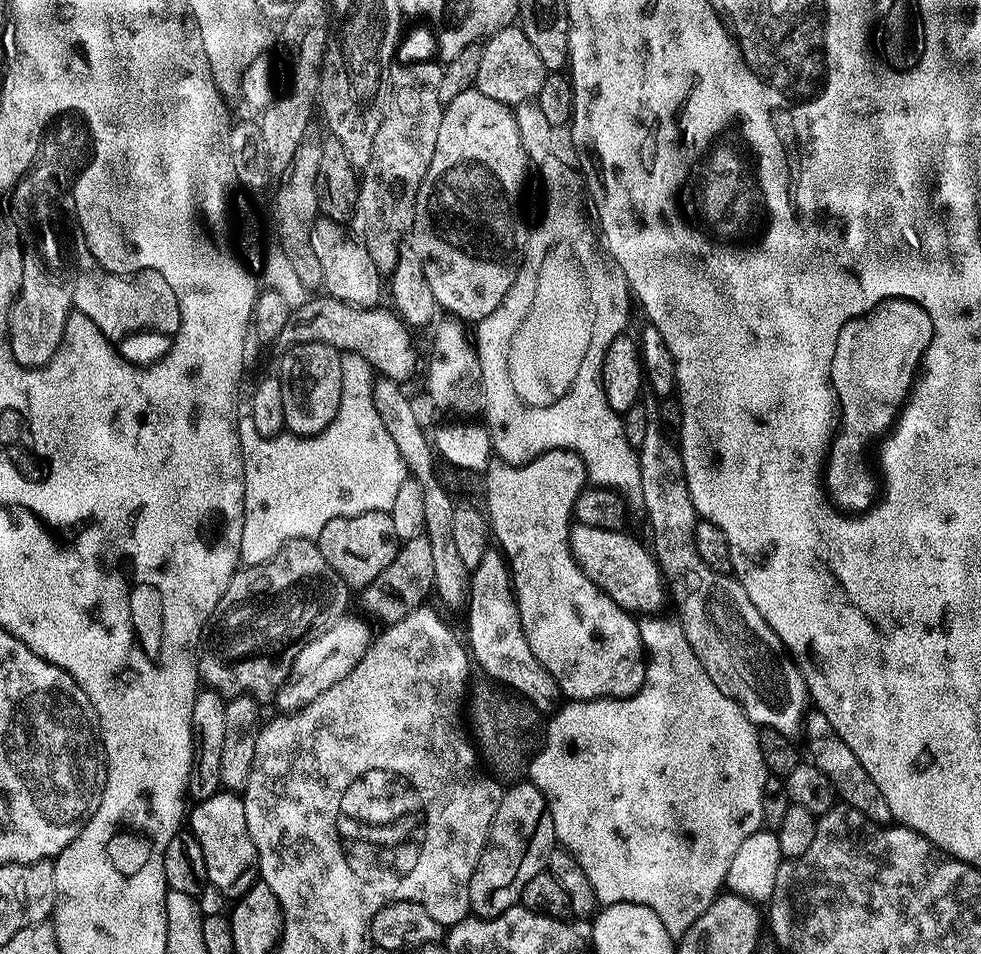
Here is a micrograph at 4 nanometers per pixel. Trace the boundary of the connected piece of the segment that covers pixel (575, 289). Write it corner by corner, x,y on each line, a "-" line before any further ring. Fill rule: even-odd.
559,154
548,156
546,162
539,164
538,172
544,179
544,217
529,234
528,244
526,240
523,245
520,269
506,298
492,314
475,325
474,347
480,360
483,392
482,420
492,440
492,451
503,463
525,464
542,452
567,450
579,456
587,479
593,485
615,488
621,495
636,498
640,495
640,458
637,449
626,438
621,413
614,411
606,402
604,383
600,380
606,350
610,342
627,329
624,327
628,324
628,311
634,308
634,300
629,288
594,288
596,300
592,300
592,288
588,288
588,256
592,256
592,248
600,248
602,244
597,239
597,229
590,220
588,225
584,217
586,196
582,191
582,176
573,165
572,168
-
588,304
596,304
596,336
588,351
586,366
577,376
572,395
556,401
556,396
574,376
588,344
592,324
-
523,403
544,405
527,408

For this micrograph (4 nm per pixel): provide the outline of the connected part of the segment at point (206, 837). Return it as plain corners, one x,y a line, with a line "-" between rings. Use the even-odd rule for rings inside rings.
221,790
210,798
191,805
186,816
190,835
202,846
202,859
206,862
206,874
211,887
219,890
229,901
239,900
260,875
258,850
250,830
246,826
246,810
243,799
235,791

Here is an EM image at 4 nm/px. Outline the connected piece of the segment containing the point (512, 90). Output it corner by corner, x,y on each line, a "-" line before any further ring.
519,26
499,28
487,37
482,47
482,63
478,66
474,87
486,94
486,98
494,98
494,102
509,106
535,101
538,90
542,90
546,69
542,58
538,58
538,50
530,46
530,38
526,38
524,31

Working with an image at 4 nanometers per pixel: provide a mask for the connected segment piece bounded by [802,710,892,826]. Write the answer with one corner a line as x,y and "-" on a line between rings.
815,710
809,711
802,721
803,736
805,744
803,747
806,749
807,759
814,766
818,766
818,770
822,770
822,774
826,774
826,778
830,778
830,782
834,782
837,797
849,808
861,812
871,823
887,825
892,820
892,815
886,798
882,798
882,790
878,790
874,778
870,778
870,774
866,774
866,769
862,767
862,762
858,762
854,750
850,750
850,746
846,746
846,742
842,738
838,738
838,734
834,730
834,726
830,726
826,714

